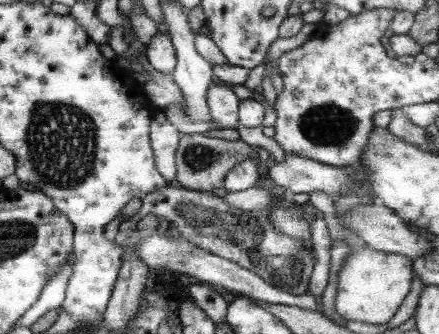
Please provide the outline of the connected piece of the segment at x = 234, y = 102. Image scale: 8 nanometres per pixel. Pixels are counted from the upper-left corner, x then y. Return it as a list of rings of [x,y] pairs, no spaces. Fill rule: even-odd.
[[[212,83],[210,85],[207,90],[207,103],[210,107],[212,120],[217,122],[218,128],[235,128],[239,123],[239,105],[242,104],[242,100],[226,83]]]

